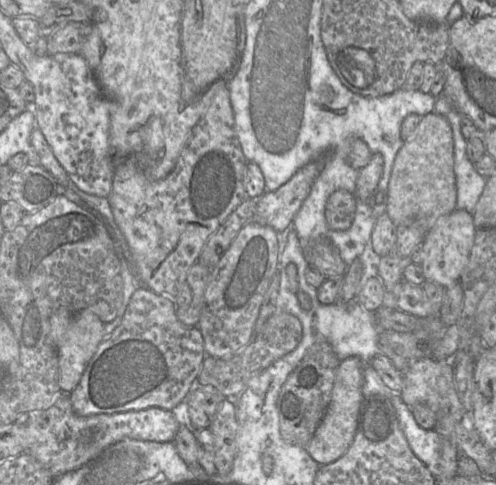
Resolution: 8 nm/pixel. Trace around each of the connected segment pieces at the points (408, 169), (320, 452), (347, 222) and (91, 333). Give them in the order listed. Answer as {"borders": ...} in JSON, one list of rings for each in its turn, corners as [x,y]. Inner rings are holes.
{"borders":[[[[435,111],[421,117],[414,132],[404,141],[396,154],[388,183],[386,213],[398,225],[419,224],[428,232],[442,216],[456,209],[457,187],[454,172],[454,141],[447,119]]],[[[356,356],[341,361],[332,389],[329,405],[316,432],[307,445],[310,456],[320,465],[341,458],[350,447],[358,427],[358,416],[363,400],[363,365]]],[[[337,190],[327,199],[325,218],[332,230],[344,231],[351,227],[356,211],[356,196],[346,190]]],[[[59,308],[50,316],[51,336],[59,353],[59,386],[63,394],[70,394],[78,385],[89,361],[105,339],[104,323],[90,310],[73,313]]]]}

